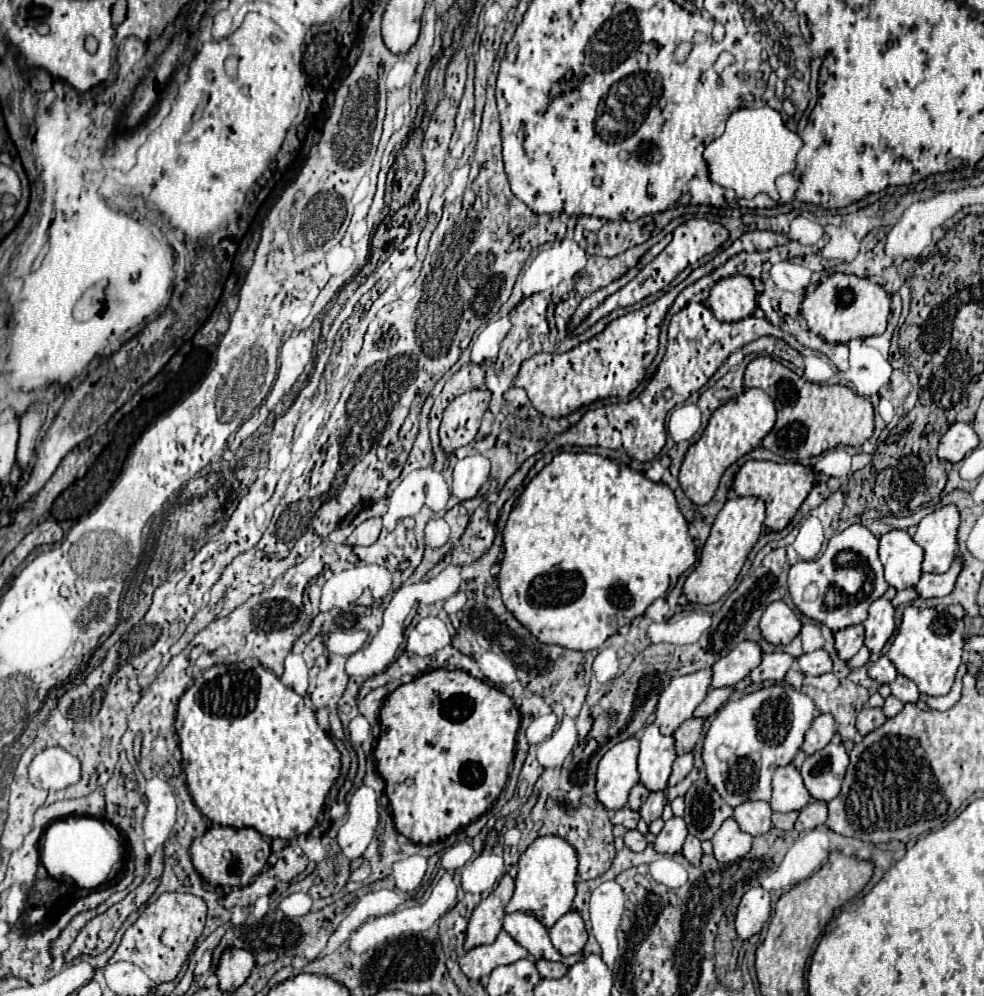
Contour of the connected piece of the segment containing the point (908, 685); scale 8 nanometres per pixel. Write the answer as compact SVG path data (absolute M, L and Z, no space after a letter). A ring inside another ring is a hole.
M897 674L897 678L889 684L893 696L897 696L901 702L917 702L919 700L919 690L913 680Z

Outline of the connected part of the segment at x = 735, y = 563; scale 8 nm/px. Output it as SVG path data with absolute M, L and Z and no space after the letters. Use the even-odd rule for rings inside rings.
M731 498L725 502L721 512L715 518L711 534L703 546L699 566L687 576L683 594L693 604L713 604L721 600L729 588L735 584L737 574L741 572L751 548L757 544L765 520L765 504L759 498Z

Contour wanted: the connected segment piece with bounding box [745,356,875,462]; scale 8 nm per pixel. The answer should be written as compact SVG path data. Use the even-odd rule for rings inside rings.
M759 356L747 366L745 386L765 390L775 402L777 422L763 438L763 448L785 460L799 462L837 446L861 448L863 442L873 436L875 414L871 402L853 394L847 386L821 386L805 382L793 370L769 356Z

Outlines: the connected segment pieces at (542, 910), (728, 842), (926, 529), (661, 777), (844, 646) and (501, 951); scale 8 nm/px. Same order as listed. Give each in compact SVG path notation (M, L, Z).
M559 836L537 838L517 862L515 894L505 908L505 914L525 912L533 914L545 928L551 928L563 914L571 910L575 898L575 878L577 878L577 854Z
M727 818L711 842L713 842L713 852L715 852L717 862L729 864L737 858L743 858L751 850L753 838L741 832L733 818Z
M943 506L927 514L919 524L913 540L925 550L921 564L923 572L943 574L955 560L959 512L955 506Z
M655 724L645 726L641 734L639 774L641 774L641 784L649 792L667 788L667 778L671 774L671 764L675 758L677 754L673 738L661 736Z
M849 626L835 632L835 650L843 662L849 662L863 646L863 626Z
M501 930L493 944L477 946L477 948L469 950L459 960L459 966L467 978L483 980L497 966L507 966L521 958L529 958L529 952L525 948L521 948L505 930Z

